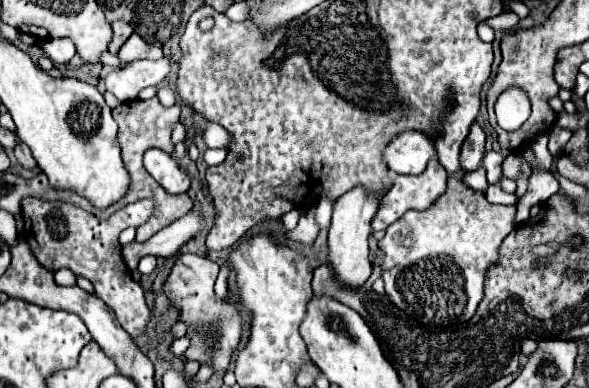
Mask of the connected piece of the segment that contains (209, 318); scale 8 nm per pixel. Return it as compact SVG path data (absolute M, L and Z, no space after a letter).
M182 254L176 258L176 264L172 268L172 274L166 282L166 294L172 304L176 304L182 314L180 320L188 322L190 328L186 336L190 338L190 348L184 352L188 360L196 360L200 364L212 364L214 370L224 372L230 364L232 352L236 350L240 342L240 332L242 332L242 320L238 316L238 310L234 304L224 298L216 300L214 296L214 282L218 274L218 264L196 256L196 254Z

